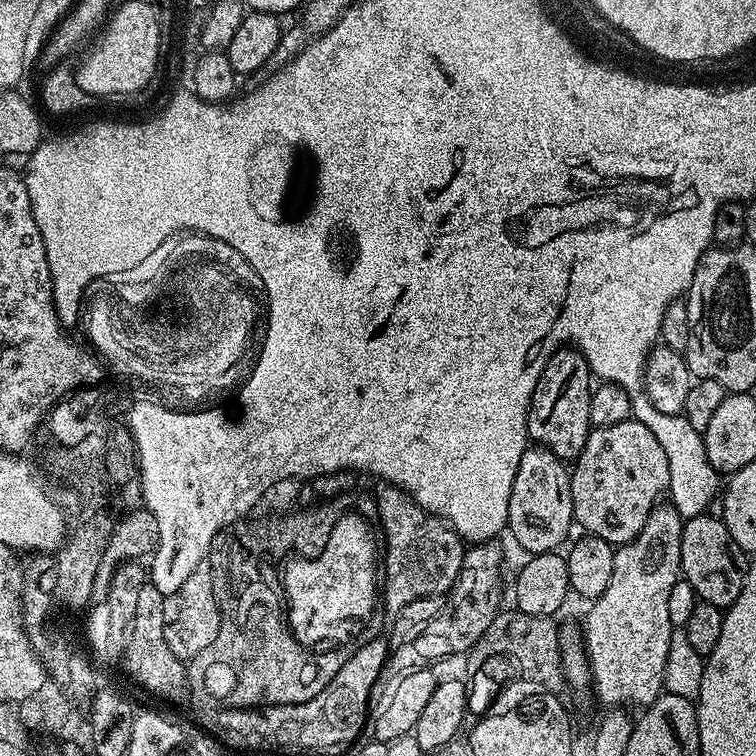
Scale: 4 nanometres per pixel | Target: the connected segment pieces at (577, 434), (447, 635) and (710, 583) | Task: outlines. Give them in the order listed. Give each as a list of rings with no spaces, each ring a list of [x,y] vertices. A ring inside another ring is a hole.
[[[575,347],[559,348],[546,362],[528,407],[528,439],[533,445],[552,451],[560,460],[575,461],[586,446],[592,428],[590,398],[594,387],[592,369]]]
[[[476,542],[464,553],[464,569],[460,571],[460,576],[454,582],[454,586],[446,594],[443,601],[444,609],[437,614],[433,620],[428,620],[424,628],[420,628],[415,634],[409,635],[405,644],[393,647],[389,651],[388,658],[384,662],[384,668],[388,671],[388,676],[394,672],[400,676],[402,674],[414,674],[418,670],[418,642],[426,640],[426,646],[438,646],[436,638],[442,640],[442,644],[448,644],[450,658],[456,658],[461,652],[475,649],[479,644],[482,634],[486,634],[488,627],[492,625],[492,619],[501,611],[500,592],[496,586],[500,580],[500,571],[504,568],[504,552],[496,542]]]
[[[707,514],[695,516],[684,522],[680,570],[683,579],[694,586],[697,597],[703,603],[727,610],[738,598],[738,594],[742,594],[746,554],[738,546],[738,542],[734,542],[721,517]]]

